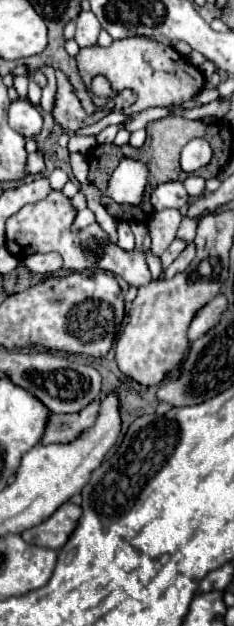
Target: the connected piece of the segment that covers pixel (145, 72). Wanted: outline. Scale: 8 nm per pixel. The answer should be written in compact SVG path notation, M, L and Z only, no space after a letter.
M127 37L113 41L109 47L91 45L77 53L77 67L79 74L88 86L95 75L105 75L111 81L115 93L123 89L133 89L137 93L135 105L131 105L131 115L137 115L149 107L165 107L177 105L183 101L193 99L201 87L205 85L203 73L185 61L173 47L157 43L147 37Z

